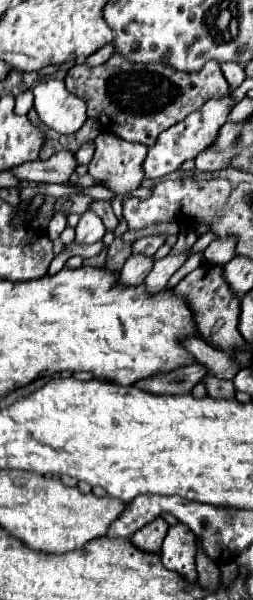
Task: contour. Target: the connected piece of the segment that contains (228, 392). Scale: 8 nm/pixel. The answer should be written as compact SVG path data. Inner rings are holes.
M205 377L207 383L207 395L217 399L231 399L235 395L235 387L231 381L223 381L217 377Z

